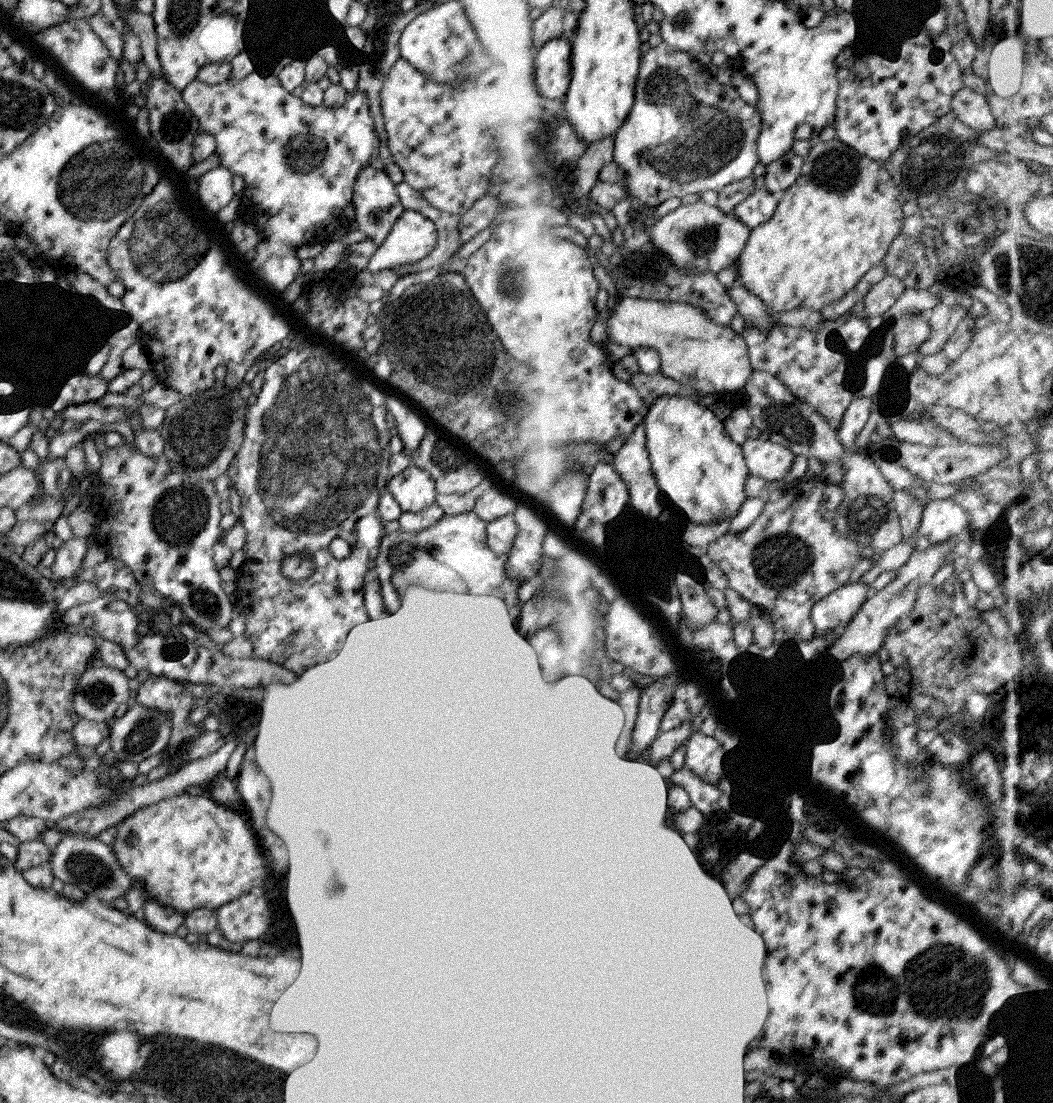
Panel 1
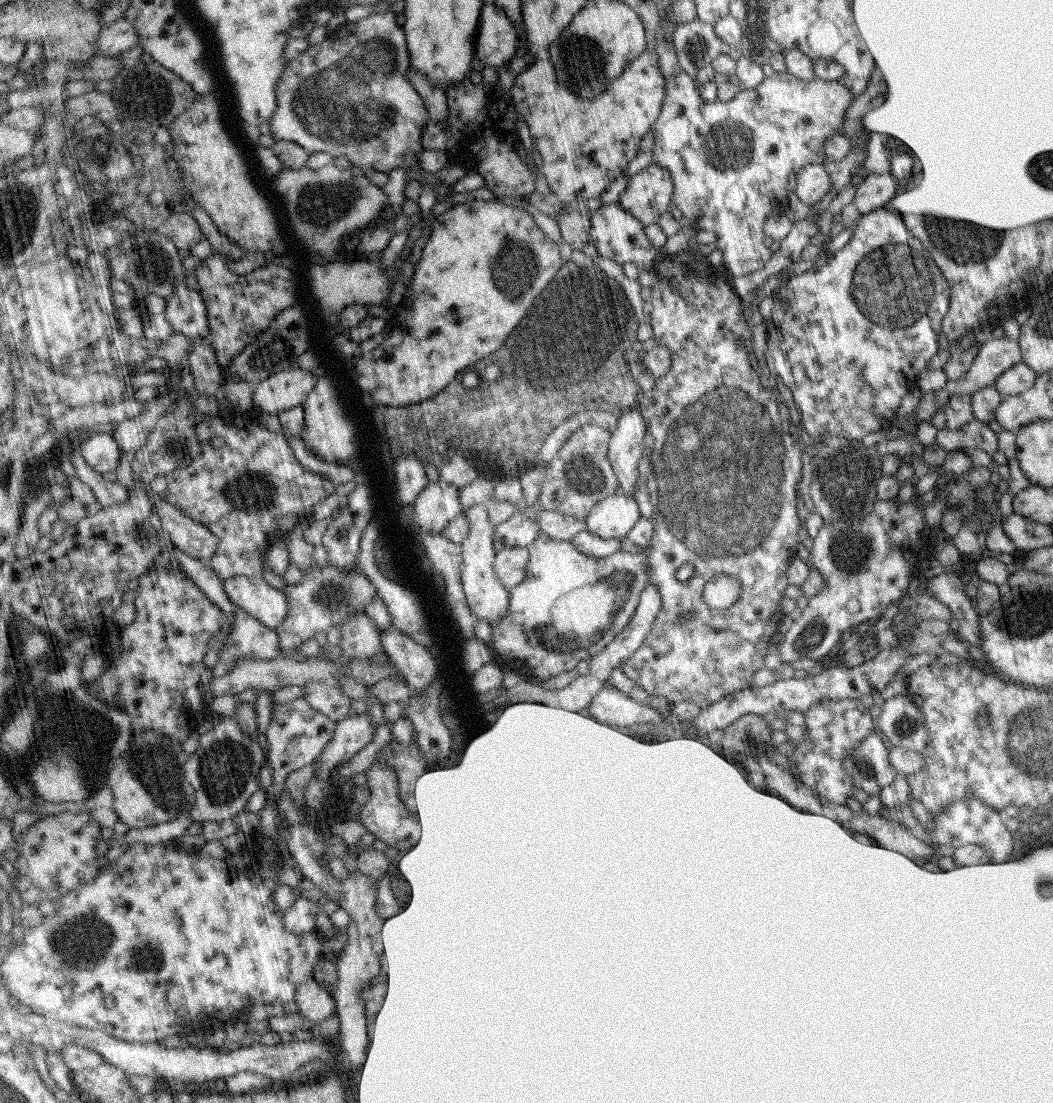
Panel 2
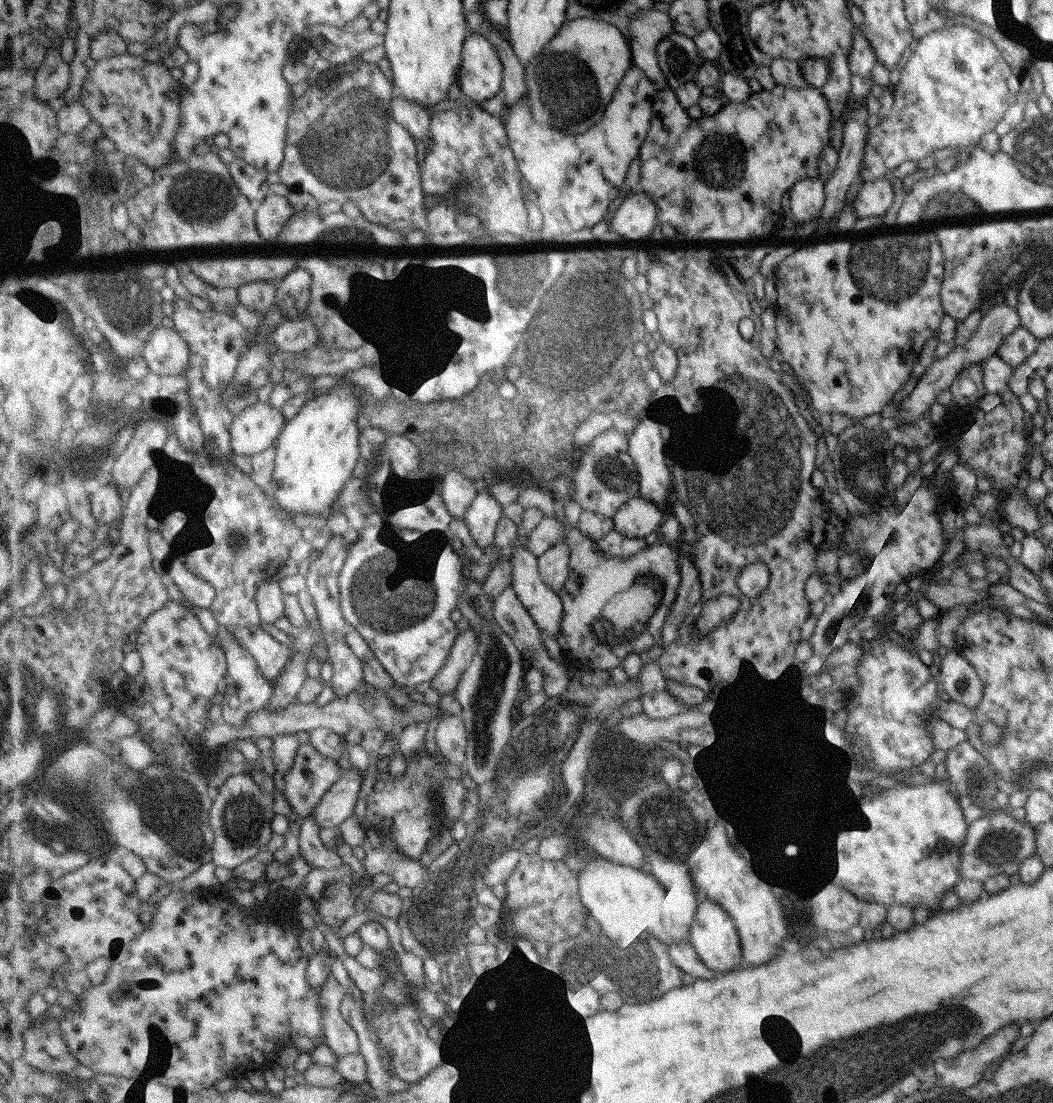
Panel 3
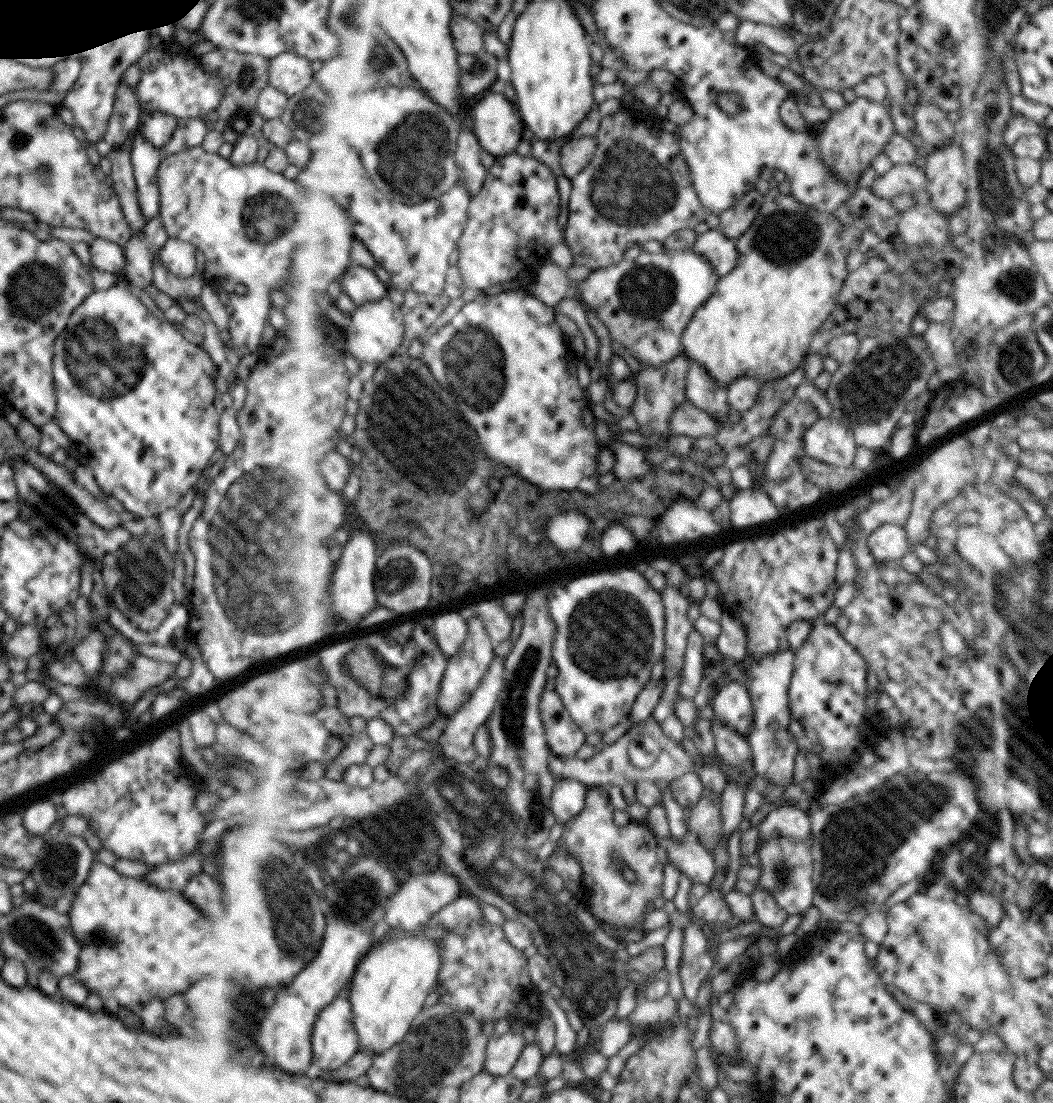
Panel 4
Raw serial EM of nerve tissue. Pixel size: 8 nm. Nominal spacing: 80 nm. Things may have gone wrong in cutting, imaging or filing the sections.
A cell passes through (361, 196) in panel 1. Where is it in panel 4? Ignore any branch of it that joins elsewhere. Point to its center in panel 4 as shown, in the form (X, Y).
(360, 285)

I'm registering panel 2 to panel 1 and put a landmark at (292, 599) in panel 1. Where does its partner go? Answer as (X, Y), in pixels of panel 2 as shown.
(722, 624)

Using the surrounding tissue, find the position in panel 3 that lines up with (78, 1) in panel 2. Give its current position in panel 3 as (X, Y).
(23, 82)

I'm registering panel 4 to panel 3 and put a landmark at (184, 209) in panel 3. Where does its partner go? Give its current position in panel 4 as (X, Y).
(807, 241)

